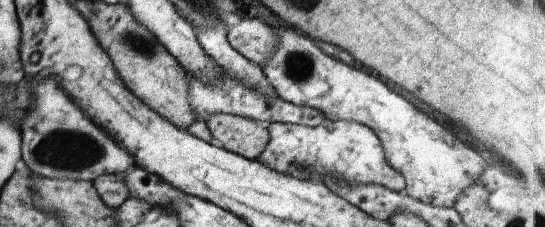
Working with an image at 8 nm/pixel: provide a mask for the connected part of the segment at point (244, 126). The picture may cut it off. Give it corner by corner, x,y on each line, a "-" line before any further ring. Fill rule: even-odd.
215,113
205,121
212,134
213,145
252,161
264,151
270,139
267,124
253,119

